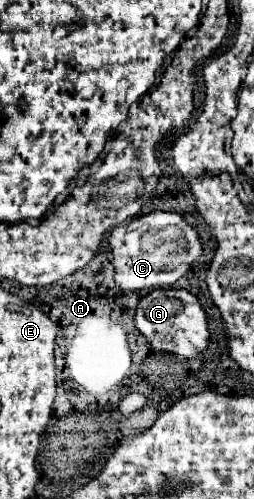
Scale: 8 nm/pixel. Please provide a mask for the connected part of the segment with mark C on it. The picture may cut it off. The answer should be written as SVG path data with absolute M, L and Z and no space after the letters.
M154 211L134 217L130 223L116 227L110 233L108 243L116 269L114 281L120 289L128 291L170 287L190 269L192 261L202 255L198 233L184 221L182 215L168 211Z

